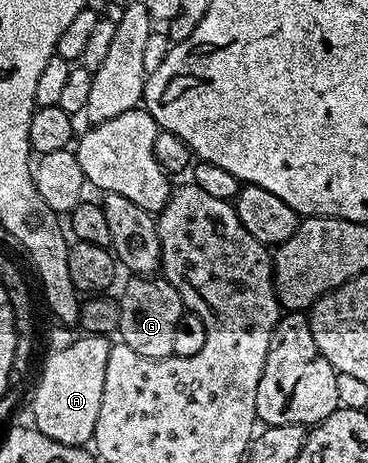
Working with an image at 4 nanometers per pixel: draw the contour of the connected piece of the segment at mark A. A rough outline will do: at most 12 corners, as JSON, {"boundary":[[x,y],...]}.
{"boundary":[[80,335],[50,353],[34,427],[92,441],[112,343]]}

